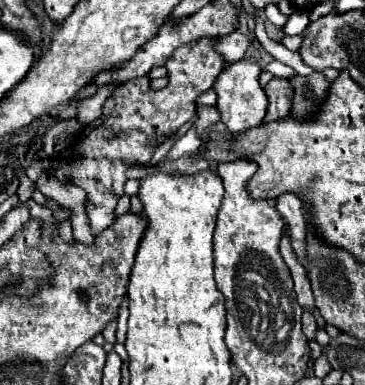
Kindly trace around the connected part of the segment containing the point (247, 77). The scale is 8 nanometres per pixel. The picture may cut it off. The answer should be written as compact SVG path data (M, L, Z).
M239 60L233 62L231 66L227 66L217 82L215 82L215 92L217 92L217 108L221 112L221 122L227 126L227 130L233 136L239 136L241 132L255 128L261 125L265 112L267 112L267 94L263 92L263 88L259 86L259 74L261 74L261 66L253 60Z

